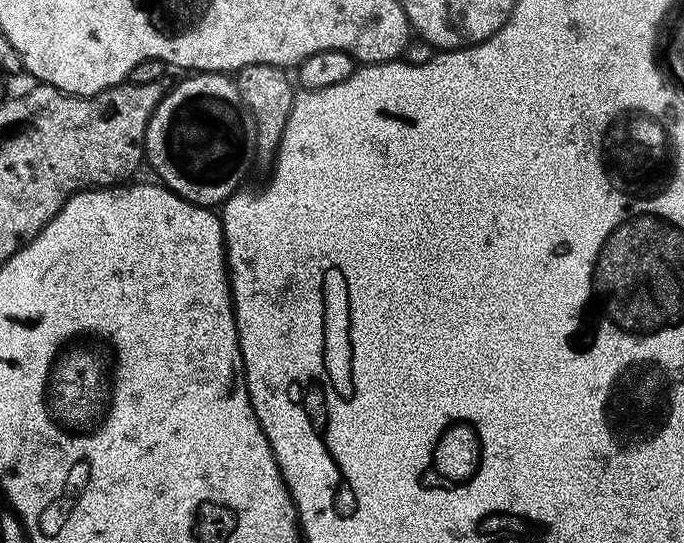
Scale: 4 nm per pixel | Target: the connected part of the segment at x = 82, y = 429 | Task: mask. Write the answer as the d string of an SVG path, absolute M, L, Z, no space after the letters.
M71 332L57 344L53 355L49 359L47 369L44 371L46 394L44 417L47 417L49 424L58 426L66 432L73 435L88 435L94 430L98 430L108 424L108 415L110 410L108 404L113 401L114 390L114 364L111 355L110 338L103 337L97 332Z

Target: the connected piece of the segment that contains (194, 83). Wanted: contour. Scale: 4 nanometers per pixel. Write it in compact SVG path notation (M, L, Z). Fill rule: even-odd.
M197 72L185 76L177 88L161 95L148 120L144 155L147 166L161 176L163 187L199 208L212 210L243 185L244 163L254 140L250 132L239 128L240 91L231 75Z

